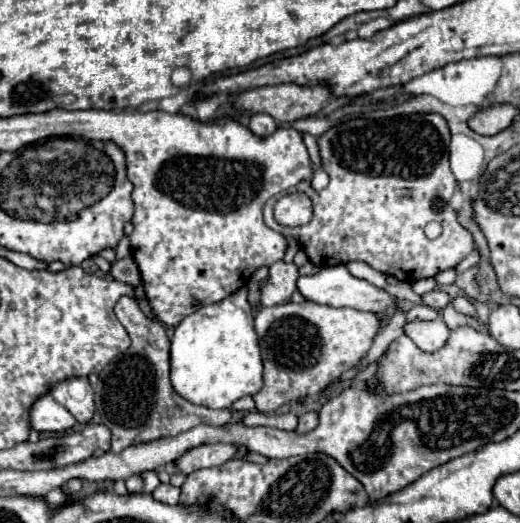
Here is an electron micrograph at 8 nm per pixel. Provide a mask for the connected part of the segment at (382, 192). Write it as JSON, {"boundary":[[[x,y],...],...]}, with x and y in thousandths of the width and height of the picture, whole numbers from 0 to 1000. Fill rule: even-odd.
{"boundary":[[[838,216],[819,220],[777,220],[754,228],[673,228],[658,231],[619,262],[612,262],[619,323],[635,335],[635,350],[627,361],[608,369],[592,346],[573,350],[558,365],[581,365],[596,377],[604,396],[604,415],[592,430],[581,434],[546,434],[527,423],[527,388],[519,380],[508,396],[508,426],[542,446],[573,457],[596,499],[604,507],[654,507],[673,499],[700,499],[719,514],[754,526],[769,537],[796,541],[815,530],[835,530],[846,518],[877,511],[888,495],[896,495],[912,480],[912,457],[900,438],[881,426],[877,403],[865,396],[865,380],[881,358],[865,315],[862,315],[862,277],[865,277],[865,247],[858,231]],[[838,423],[850,430],[850,449],[838,457],[823,457],[815,446],[819,426]]]}

